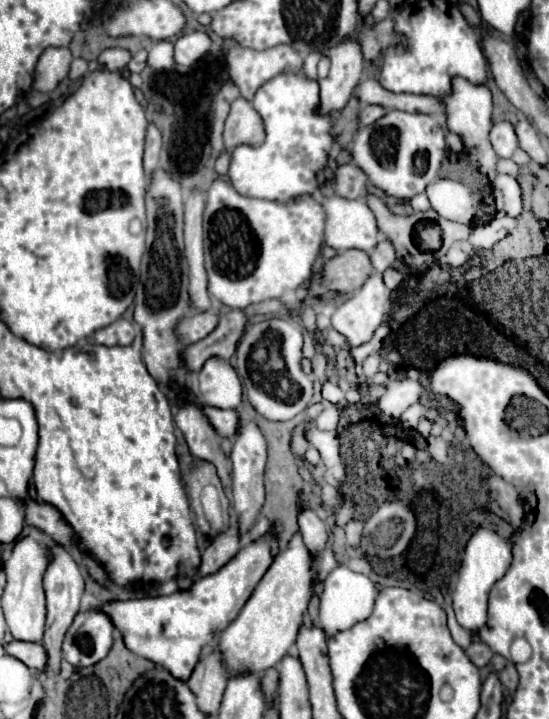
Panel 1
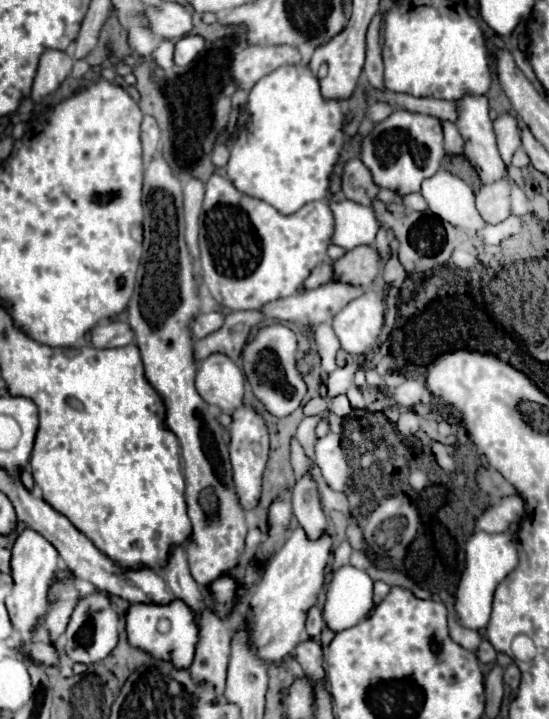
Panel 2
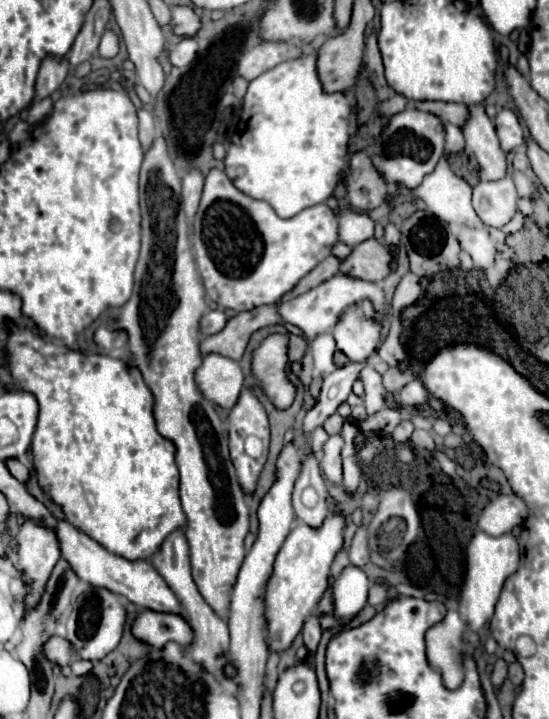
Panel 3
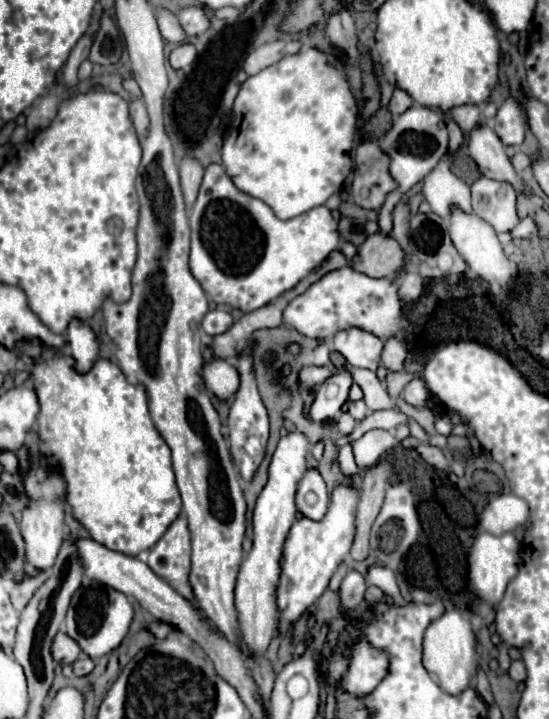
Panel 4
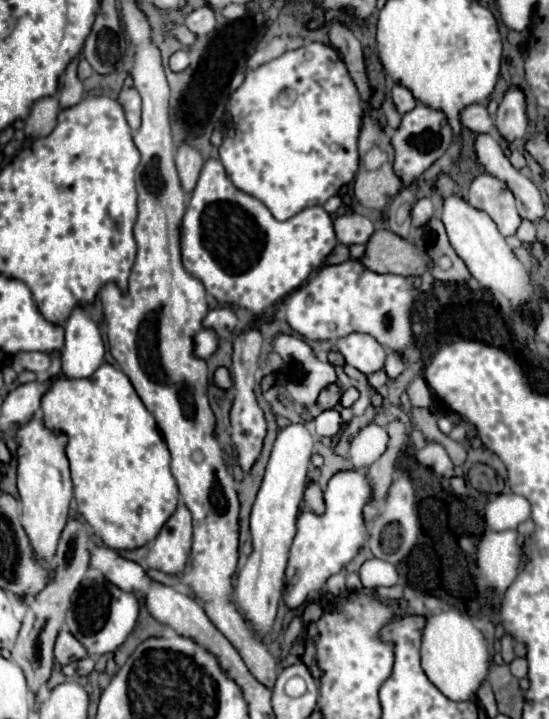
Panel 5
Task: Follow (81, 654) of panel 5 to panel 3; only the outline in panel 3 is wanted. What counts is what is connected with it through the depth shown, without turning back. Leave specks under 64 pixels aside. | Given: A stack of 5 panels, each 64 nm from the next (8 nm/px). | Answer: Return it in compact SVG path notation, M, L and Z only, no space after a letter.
M52 636L48 640L48 644L44 646L44 652L46 652L46 656L48 656L50 662L56 662L60 666L70 664L70 660L74 656L72 644L68 644L68 640L62 638L62 636Z

